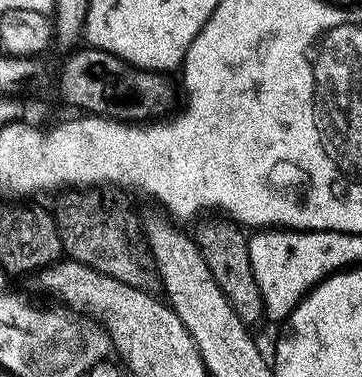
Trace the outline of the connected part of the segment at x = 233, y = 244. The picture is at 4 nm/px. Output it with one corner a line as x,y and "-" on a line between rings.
222,215
207,216
199,220
197,225
198,230
193,230
192,236
200,255
204,255
204,263
208,263
208,271
212,271
212,279
216,279
216,287
224,291
224,299
232,303
232,311
240,315
242,322
247,327
254,327
258,320
263,320
266,308
252,271
247,230

